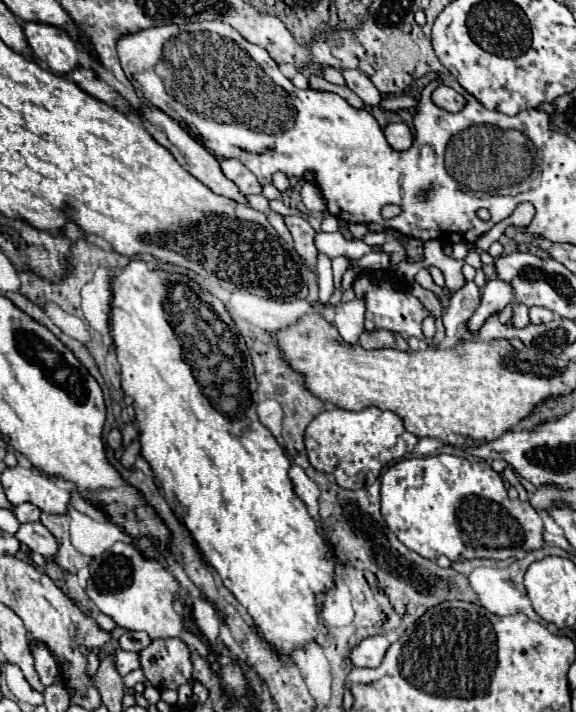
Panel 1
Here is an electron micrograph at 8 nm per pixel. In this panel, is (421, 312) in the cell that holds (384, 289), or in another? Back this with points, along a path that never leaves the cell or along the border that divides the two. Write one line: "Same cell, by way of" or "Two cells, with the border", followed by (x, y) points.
Same cell, by way of (398, 296), (406, 302)

